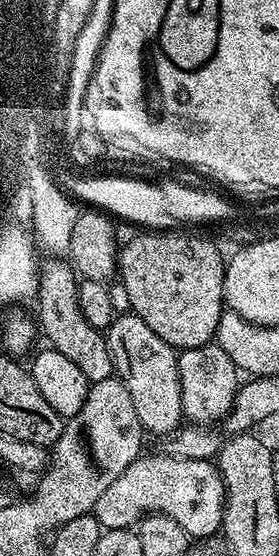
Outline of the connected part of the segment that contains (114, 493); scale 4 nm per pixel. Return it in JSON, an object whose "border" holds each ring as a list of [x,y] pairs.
{"border":[[[142,454],[137,457],[107,490],[95,502],[91,515],[101,523],[102,529],[129,528],[136,525],[144,516],[159,515],[167,518],[175,518],[179,526],[190,538],[216,537],[221,532],[221,519],[225,513],[225,483],[221,477],[221,471],[217,469],[213,460],[188,460],[168,454],[161,456],[148,456]]]}

